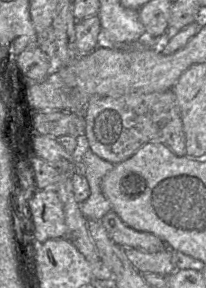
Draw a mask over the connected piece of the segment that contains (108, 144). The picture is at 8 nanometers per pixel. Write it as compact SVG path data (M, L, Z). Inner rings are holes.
M172 90L149 94L131 93L119 97L93 97L83 111L88 147L100 158L115 164L123 162L147 143L166 145L177 156L185 156L186 143L179 106Z

